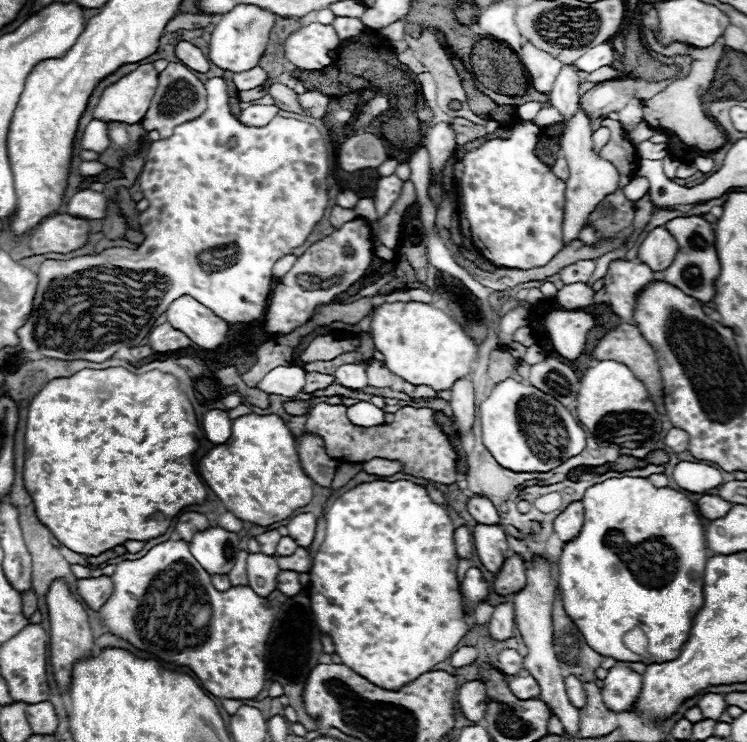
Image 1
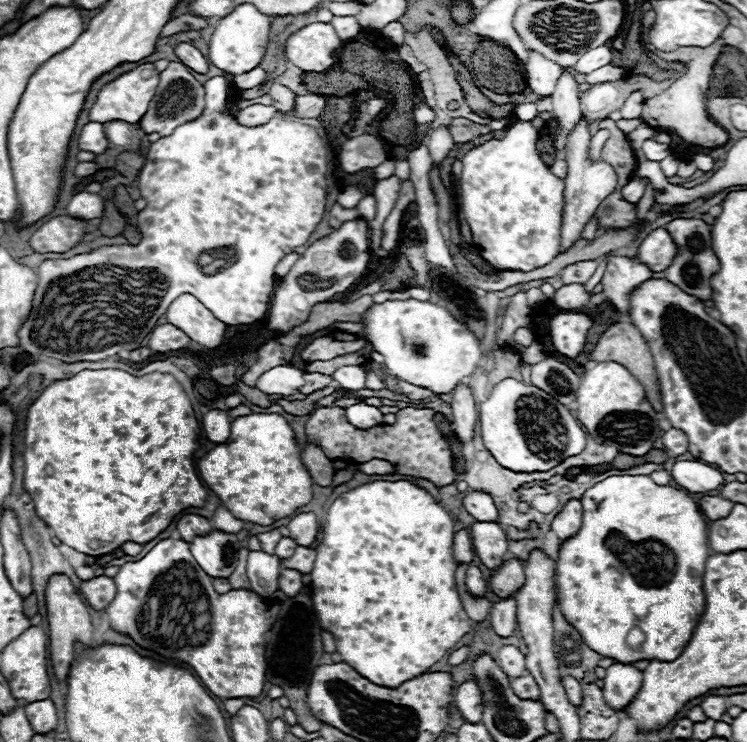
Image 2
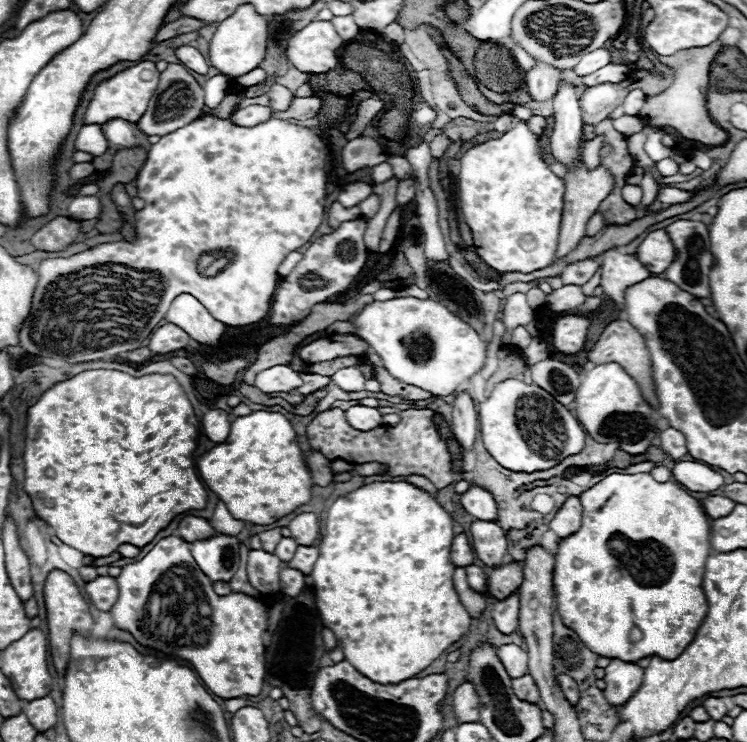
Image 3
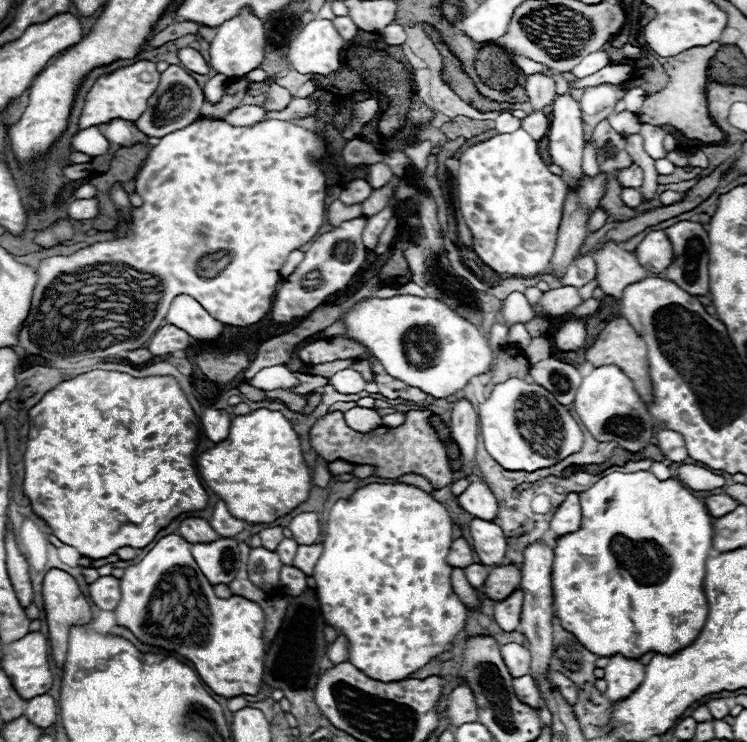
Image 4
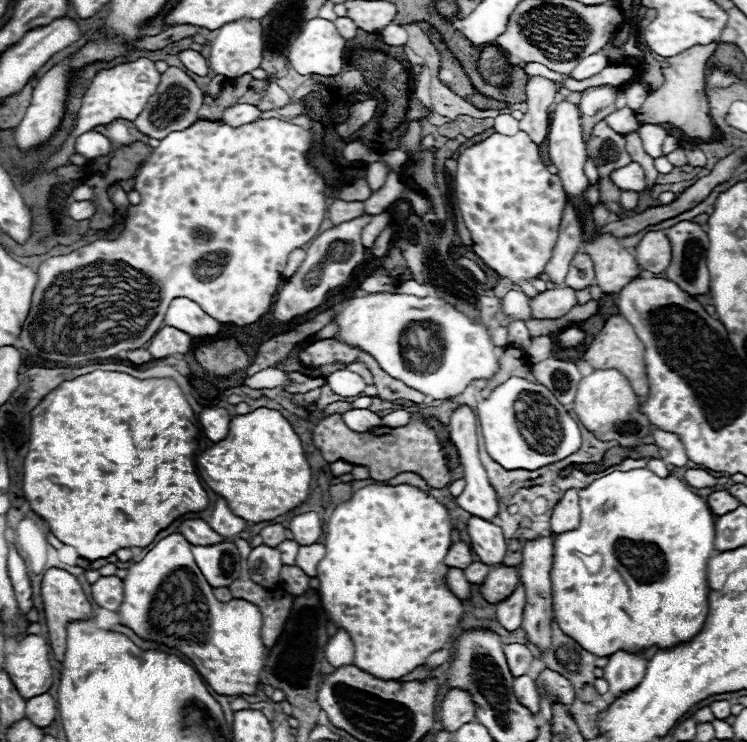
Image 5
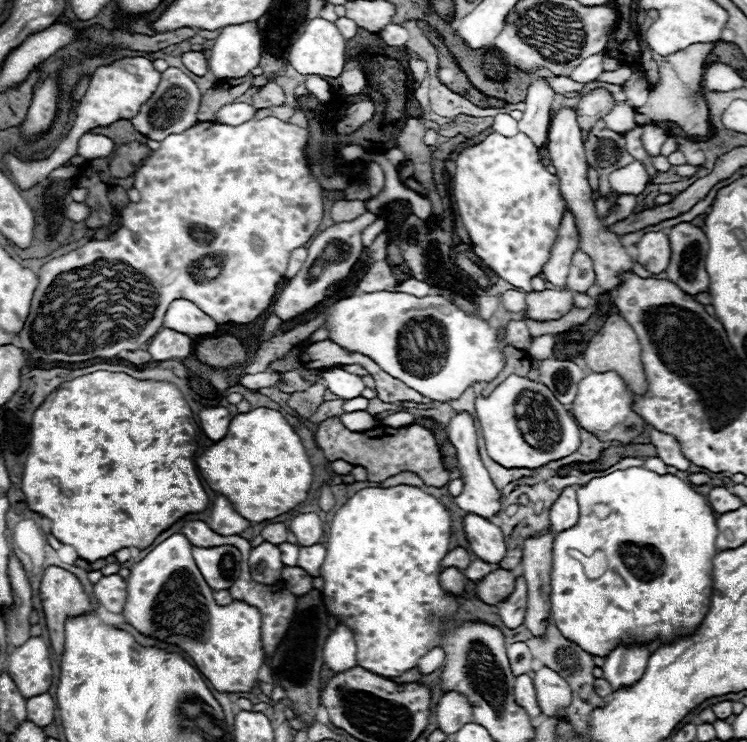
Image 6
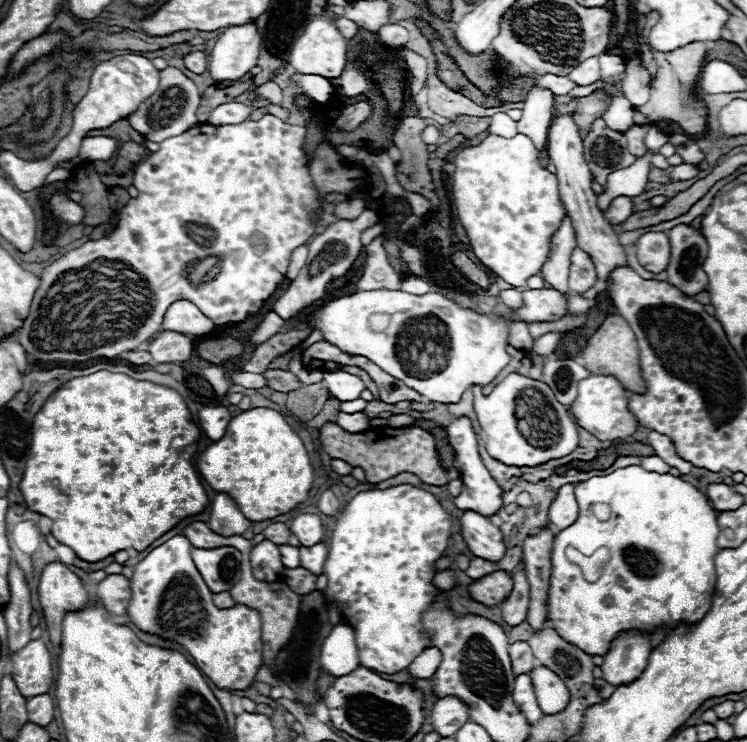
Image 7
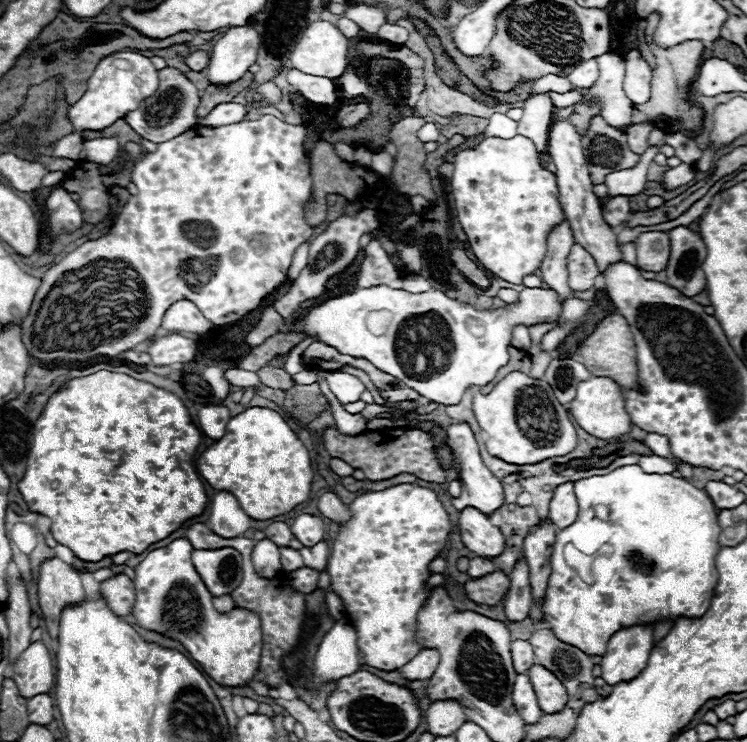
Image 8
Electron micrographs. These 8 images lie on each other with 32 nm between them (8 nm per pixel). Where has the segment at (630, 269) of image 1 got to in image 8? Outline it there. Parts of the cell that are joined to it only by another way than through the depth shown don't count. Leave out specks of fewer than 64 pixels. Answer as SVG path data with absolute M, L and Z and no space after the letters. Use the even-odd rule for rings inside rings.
M568 118L554 120L550 134L548 134L548 148L546 150L548 150L548 154L556 166L556 180L558 180L558 190L560 190L560 204L564 206L564 216L572 226L576 242L592 254L592 258L596 260L598 272L602 274L610 264L616 264L624 258L620 252L620 244L616 240L616 232L602 218L598 198L592 192L592 180L590 180L588 164L584 160L584 152L582 152L580 142L582 142L580 134L576 132L574 124Z

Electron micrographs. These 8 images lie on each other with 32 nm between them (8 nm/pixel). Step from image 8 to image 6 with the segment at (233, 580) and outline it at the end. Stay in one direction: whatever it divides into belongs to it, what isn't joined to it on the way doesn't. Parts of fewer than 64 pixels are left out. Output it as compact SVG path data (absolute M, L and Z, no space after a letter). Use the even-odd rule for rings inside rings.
M192 546L192 556L212 590L228 590L240 576L240 552L236 546Z

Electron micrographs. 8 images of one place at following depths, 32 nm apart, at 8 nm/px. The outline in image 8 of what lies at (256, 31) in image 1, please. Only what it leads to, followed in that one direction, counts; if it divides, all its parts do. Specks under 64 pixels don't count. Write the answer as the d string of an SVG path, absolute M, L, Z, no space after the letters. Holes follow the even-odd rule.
M252 24L232 26L214 44L210 64L206 68L208 78L214 86L232 84L240 80L258 58L260 34Z

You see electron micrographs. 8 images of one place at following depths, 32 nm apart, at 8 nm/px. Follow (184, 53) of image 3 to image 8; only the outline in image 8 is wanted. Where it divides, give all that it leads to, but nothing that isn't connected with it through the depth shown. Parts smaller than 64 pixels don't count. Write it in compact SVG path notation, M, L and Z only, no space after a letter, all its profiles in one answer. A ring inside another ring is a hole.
M192 52L188 58L186 58L186 64L188 68L192 68L194 72L202 72L206 66L208 66L208 52Z

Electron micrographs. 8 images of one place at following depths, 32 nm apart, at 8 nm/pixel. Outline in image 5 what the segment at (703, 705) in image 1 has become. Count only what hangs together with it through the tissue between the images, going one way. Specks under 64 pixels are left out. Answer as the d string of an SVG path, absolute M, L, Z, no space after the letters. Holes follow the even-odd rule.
M716 700L710 704L710 710L712 710L714 718L724 720L726 716L730 716L730 702L728 700Z

